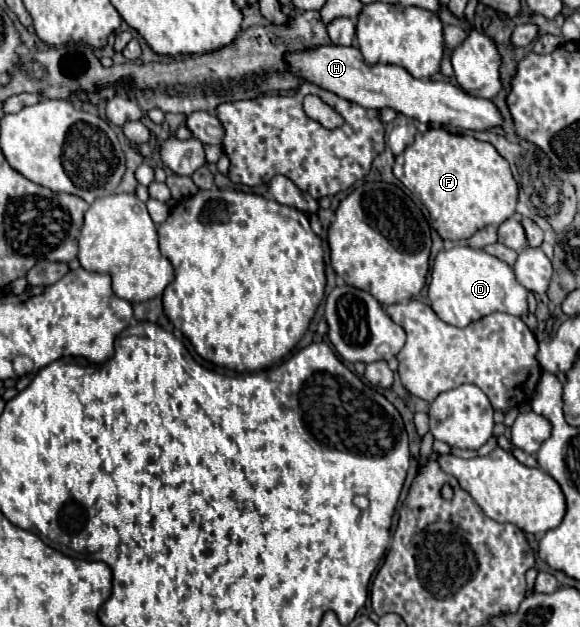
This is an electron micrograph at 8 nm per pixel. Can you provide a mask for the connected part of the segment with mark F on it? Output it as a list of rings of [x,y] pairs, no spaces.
[[[432,128],[424,134],[418,134],[416,140],[397,156],[393,166],[394,175],[428,208],[434,230],[444,240],[466,240],[476,230],[494,224],[500,226],[504,220],[514,216],[518,200],[518,184],[512,176],[510,164],[496,152],[488,142],[480,142],[472,136],[450,134],[444,128]]]

